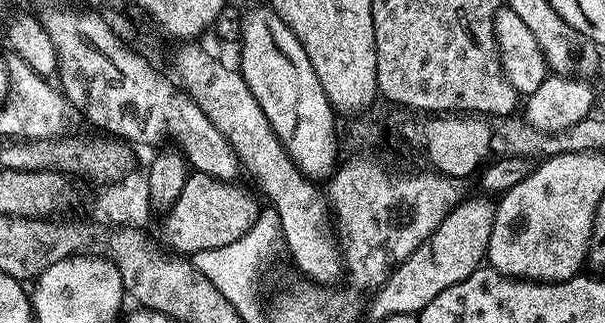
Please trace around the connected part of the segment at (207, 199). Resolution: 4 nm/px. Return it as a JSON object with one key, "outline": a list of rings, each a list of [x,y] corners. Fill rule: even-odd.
{"outline":[[[188,174],[180,196],[169,207],[170,214],[167,217],[167,239],[175,246],[172,248],[176,252],[206,253],[217,250],[237,242],[253,229],[261,210],[260,200],[254,190],[246,191],[237,184],[235,181],[214,179],[208,175]]]}

